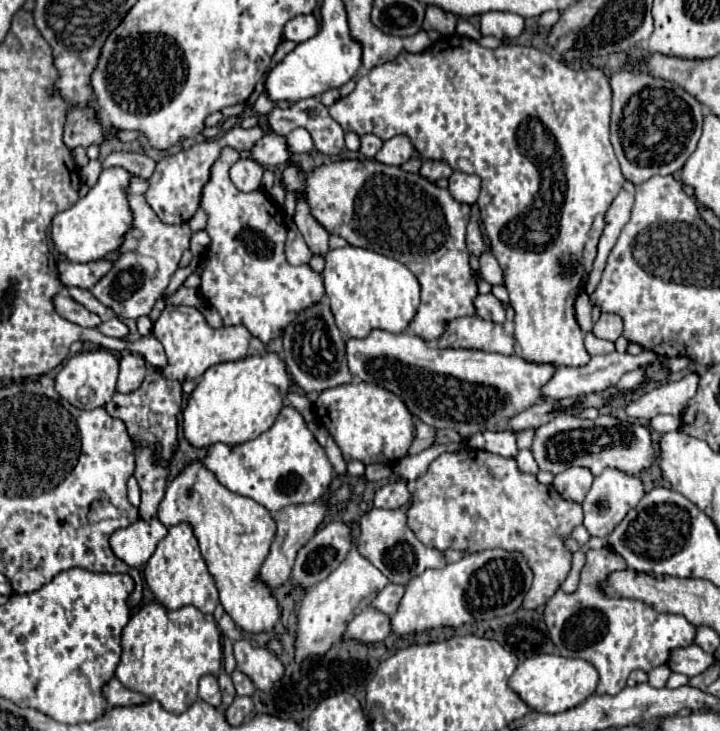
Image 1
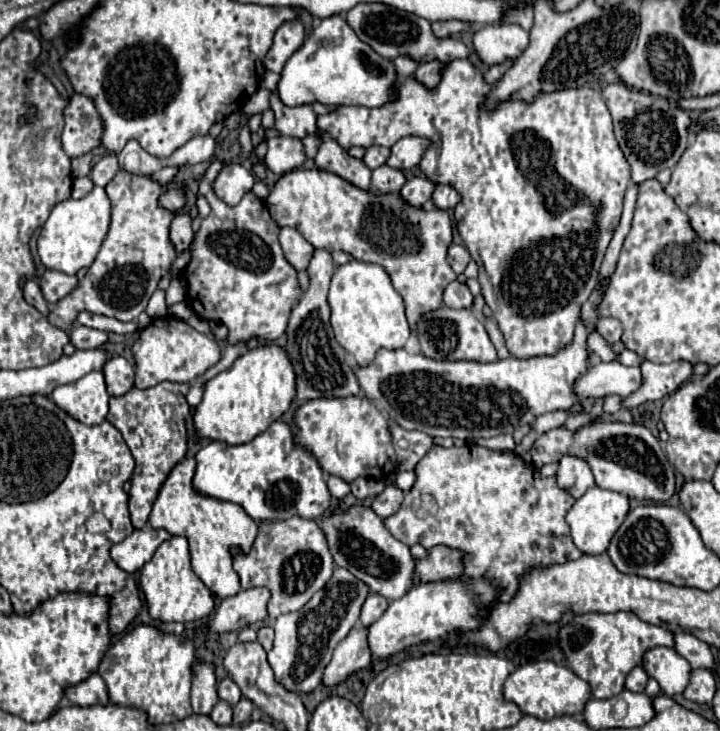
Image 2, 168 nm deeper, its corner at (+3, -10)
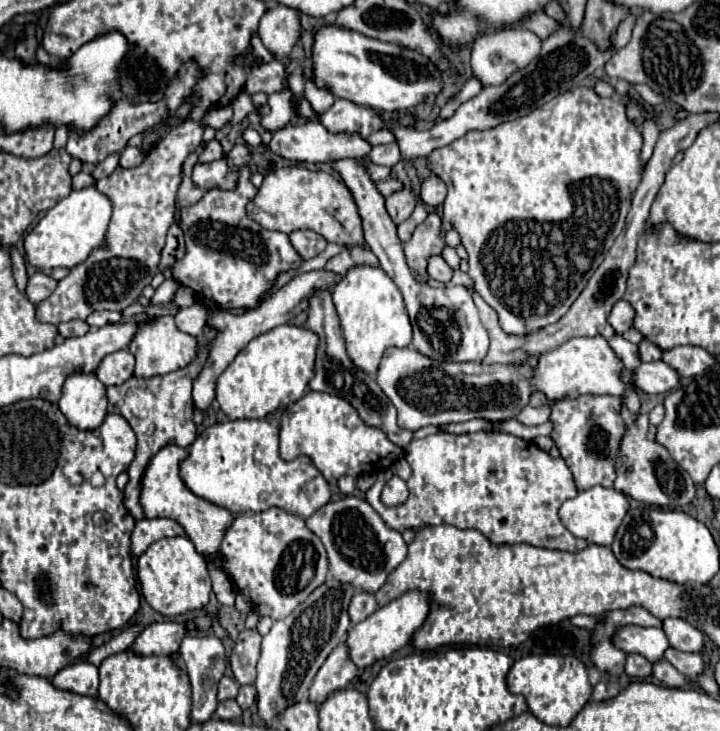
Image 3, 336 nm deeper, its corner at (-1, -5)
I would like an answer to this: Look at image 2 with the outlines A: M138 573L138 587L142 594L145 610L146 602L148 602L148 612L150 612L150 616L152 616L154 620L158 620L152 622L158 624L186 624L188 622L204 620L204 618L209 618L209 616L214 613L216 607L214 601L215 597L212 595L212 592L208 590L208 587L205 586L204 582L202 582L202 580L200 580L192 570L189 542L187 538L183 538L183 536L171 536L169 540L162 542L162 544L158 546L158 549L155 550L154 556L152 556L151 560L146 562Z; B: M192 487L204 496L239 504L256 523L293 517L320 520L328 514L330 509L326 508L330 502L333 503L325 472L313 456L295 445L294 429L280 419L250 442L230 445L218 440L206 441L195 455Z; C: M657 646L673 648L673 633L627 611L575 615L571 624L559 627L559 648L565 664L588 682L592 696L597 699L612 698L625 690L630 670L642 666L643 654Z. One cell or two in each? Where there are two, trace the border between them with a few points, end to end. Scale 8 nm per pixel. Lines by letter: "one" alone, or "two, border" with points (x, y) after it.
A: one
B: one
C: one

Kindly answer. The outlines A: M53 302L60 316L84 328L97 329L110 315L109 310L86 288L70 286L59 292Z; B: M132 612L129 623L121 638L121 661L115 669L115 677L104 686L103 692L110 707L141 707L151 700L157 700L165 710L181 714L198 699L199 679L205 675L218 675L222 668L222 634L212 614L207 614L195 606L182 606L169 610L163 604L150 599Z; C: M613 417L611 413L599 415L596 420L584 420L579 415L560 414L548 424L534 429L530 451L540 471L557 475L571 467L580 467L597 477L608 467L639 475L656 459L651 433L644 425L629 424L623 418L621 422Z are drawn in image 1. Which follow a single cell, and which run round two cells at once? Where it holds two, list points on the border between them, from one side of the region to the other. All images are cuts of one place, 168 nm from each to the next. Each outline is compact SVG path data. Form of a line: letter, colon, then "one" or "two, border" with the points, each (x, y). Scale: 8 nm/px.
A: two, border (66, 289), (78, 303), (81, 303), (103, 319)
B: two, border (115, 677), (130, 689), (140, 691), (151, 699)
C: one

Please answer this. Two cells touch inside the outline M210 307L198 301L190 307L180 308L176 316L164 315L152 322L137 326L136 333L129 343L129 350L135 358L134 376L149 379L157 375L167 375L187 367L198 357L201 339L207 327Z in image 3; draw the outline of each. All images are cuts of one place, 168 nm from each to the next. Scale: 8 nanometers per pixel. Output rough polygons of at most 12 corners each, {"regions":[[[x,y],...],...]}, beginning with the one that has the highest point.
{"regions":[[[202,301],[180,308],[180,331],[202,339],[210,307]],[[172,315],[137,326],[129,343],[134,376],[187,367],[201,339]]]}

